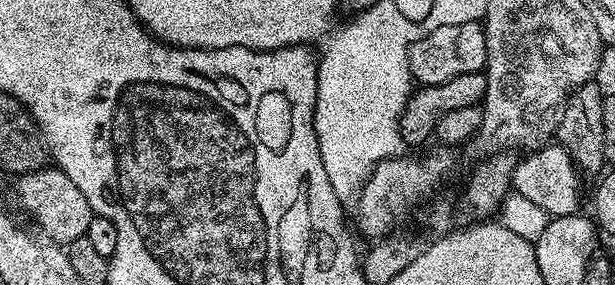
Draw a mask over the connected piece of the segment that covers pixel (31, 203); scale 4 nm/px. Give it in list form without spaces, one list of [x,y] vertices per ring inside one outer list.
[[[42,167],[30,173],[20,174],[17,181],[17,201],[37,220],[36,228],[50,242],[68,247],[75,239],[85,235],[91,219],[95,215],[87,203],[83,191],[67,179],[67,175],[56,167]]]

